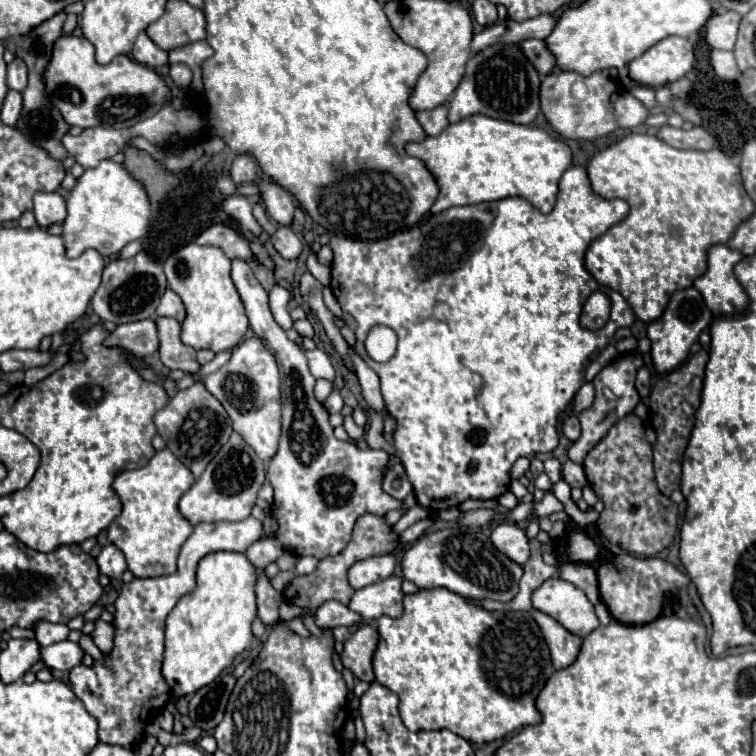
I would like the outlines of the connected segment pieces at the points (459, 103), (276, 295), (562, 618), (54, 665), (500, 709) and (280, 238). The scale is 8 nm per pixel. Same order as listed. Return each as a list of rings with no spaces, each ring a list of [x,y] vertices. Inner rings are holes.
[[[495,44],[475,54],[449,100],[449,122],[459,122],[473,114],[483,114],[513,124],[531,124],[539,112],[539,74],[519,52],[517,44]]]
[[[273,286],[273,290],[269,292],[269,306],[271,306],[271,312],[273,312],[275,320],[279,322],[279,326],[281,326],[283,330],[289,330],[291,324],[293,324],[289,312],[287,312],[289,300],[291,300],[291,292],[285,290],[285,288],[281,288],[281,286]]]
[[[561,578],[545,580],[533,592],[531,602],[533,608],[549,614],[569,632],[575,632],[581,638],[599,626],[593,604],[587,600],[585,592]]]
[[[69,640],[41,648],[41,660],[51,670],[71,670],[81,662],[83,654],[85,652],[81,650],[81,646],[77,642],[69,642]]]
[[[429,588],[403,598],[403,616],[377,622],[379,644],[373,654],[375,680],[399,696],[399,714],[411,732],[447,728],[453,734],[483,744],[509,732],[539,724],[535,698],[555,672],[543,634],[529,612],[489,612],[447,588]]]
[[[279,226],[271,236],[271,242],[283,258],[297,258],[301,254],[301,240],[289,226]]]

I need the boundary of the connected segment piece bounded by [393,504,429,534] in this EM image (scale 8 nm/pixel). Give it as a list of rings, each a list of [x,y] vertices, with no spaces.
[[[417,504],[417,506],[413,506],[413,508],[409,508],[409,510],[407,510],[407,512],[401,516],[401,520],[399,520],[399,522],[393,526],[393,532],[395,532],[395,534],[397,534],[397,532],[401,534],[405,528],[409,528],[409,526],[411,526],[411,524],[415,524],[417,520],[425,518],[427,514],[429,514],[429,510],[421,508],[419,504]]]

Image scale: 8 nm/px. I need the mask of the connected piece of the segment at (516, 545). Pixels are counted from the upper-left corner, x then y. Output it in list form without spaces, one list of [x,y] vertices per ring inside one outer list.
[[[501,522],[499,526],[495,526],[495,530],[491,532],[491,540],[495,548],[499,548],[499,552],[511,556],[511,560],[515,560],[517,564],[525,564],[531,556],[525,532],[513,522]]]

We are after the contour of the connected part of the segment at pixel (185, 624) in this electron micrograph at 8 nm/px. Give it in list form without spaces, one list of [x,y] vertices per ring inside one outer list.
[[[213,552],[199,562],[195,590],[179,600],[179,604],[171,610],[165,622],[165,652],[163,652],[161,674],[169,684],[169,688],[173,690],[175,702],[187,694],[197,692],[199,688],[207,686],[217,676],[221,676],[225,670],[229,670],[233,658],[251,644],[253,638],[251,622],[257,616],[255,578],[257,578],[255,568],[249,564],[245,554],[239,552]]]

